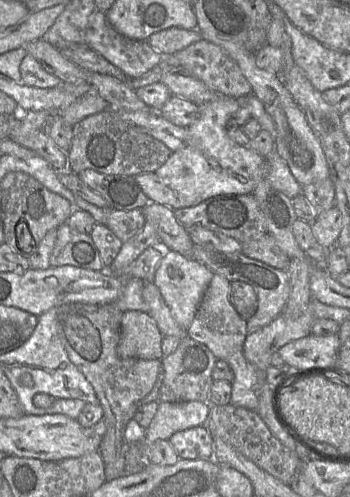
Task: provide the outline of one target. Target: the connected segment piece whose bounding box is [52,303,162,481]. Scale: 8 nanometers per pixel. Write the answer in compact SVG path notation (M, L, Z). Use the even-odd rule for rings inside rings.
M65 303L59 305L59 310L55 310L55 313L52 314L52 316L57 316L58 319L58 334L61 339L61 342L67 352L67 355L70 359L70 361L83 373L83 375L86 377L86 379L91 383L93 386L95 393L97 395L99 404L101 405L103 412L104 412L104 422L106 425L106 433L104 434L99 447L99 452L102 456L103 463L104 463L104 472L105 477L107 481L114 480L120 476L122 476L125 473L125 467L126 467L126 452L128 449L128 444L126 444L124 439L124 430L125 426L128 424L128 422L133 418L135 412L137 411L137 405L134 404L135 402L140 401L144 397L146 397L150 391L152 390L157 377L159 373L159 368L162 364L161 360L146 360L146 359L138 359L138 358L121 358L117 354L117 346L120 338L120 329L121 329L121 320L122 315L124 312L122 312L118 307L114 305L114 303L107 303L107 304L87 304L87 303Z

